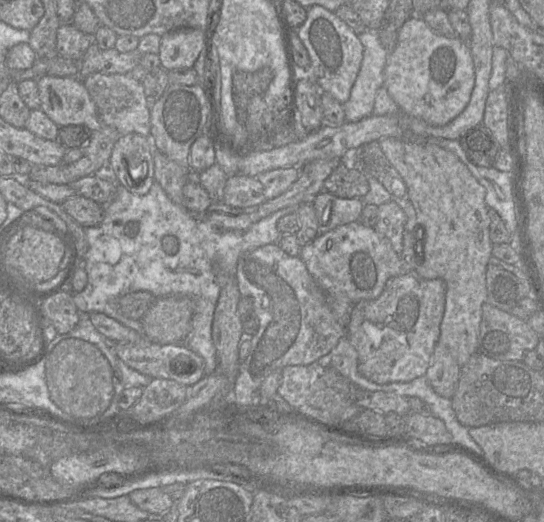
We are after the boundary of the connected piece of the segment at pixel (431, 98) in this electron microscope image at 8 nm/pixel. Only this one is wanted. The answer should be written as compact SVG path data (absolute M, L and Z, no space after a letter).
M411 16L398 32L397 44L384 68L384 87L408 117L443 126L467 106L474 87L474 66L468 43L433 32L422 16Z

